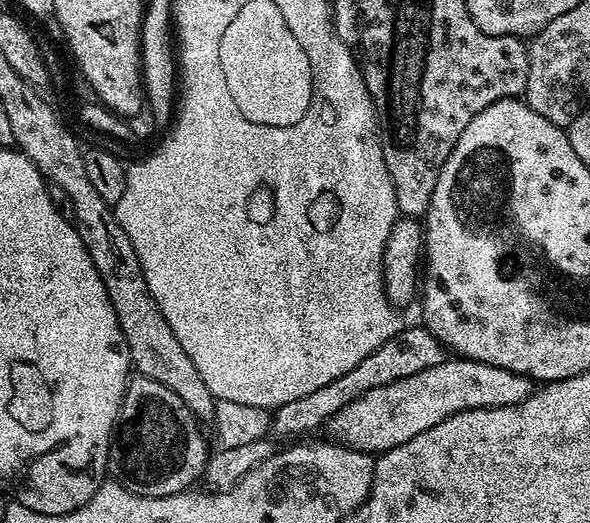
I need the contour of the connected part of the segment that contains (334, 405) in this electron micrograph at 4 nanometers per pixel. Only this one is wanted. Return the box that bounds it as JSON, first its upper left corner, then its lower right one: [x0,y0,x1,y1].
[271,326,445,435]

